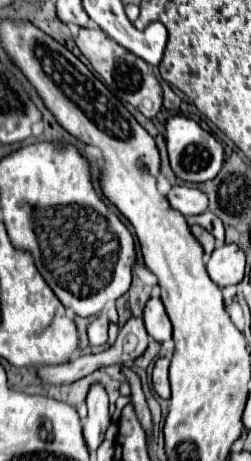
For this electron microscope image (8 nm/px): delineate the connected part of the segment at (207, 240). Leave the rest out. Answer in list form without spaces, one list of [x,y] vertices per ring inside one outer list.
[[[193,225],[191,227],[191,233],[197,237],[197,241],[201,243],[201,247],[203,247],[203,251],[205,251],[205,259],[211,255],[211,251],[213,251],[213,247],[215,247],[215,239],[213,239],[213,235],[211,233],[207,233],[203,227],[199,227],[199,225]]]

